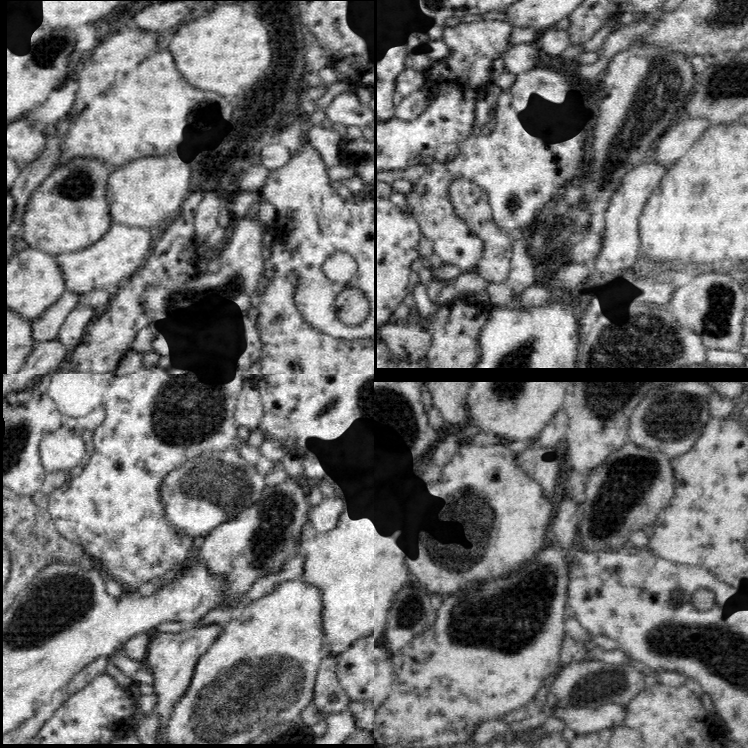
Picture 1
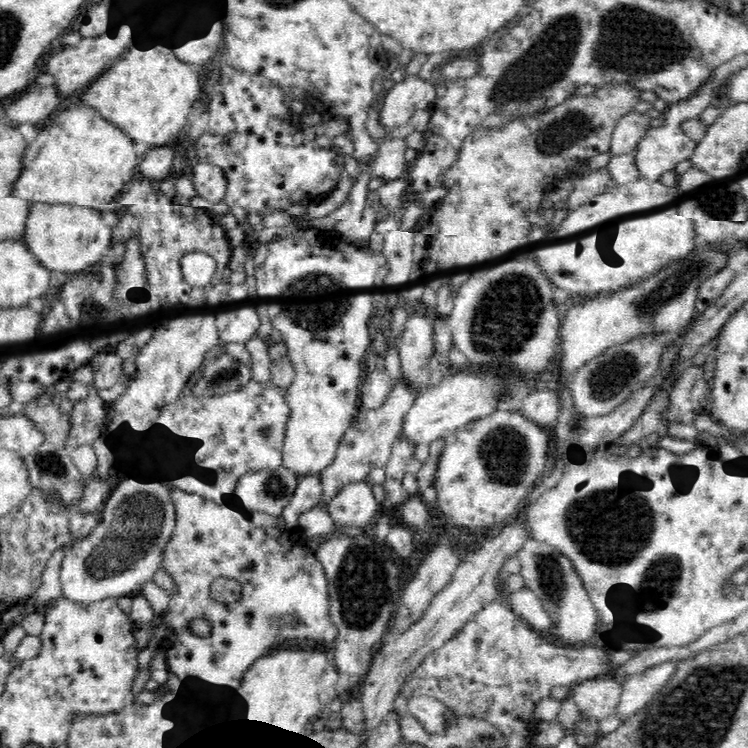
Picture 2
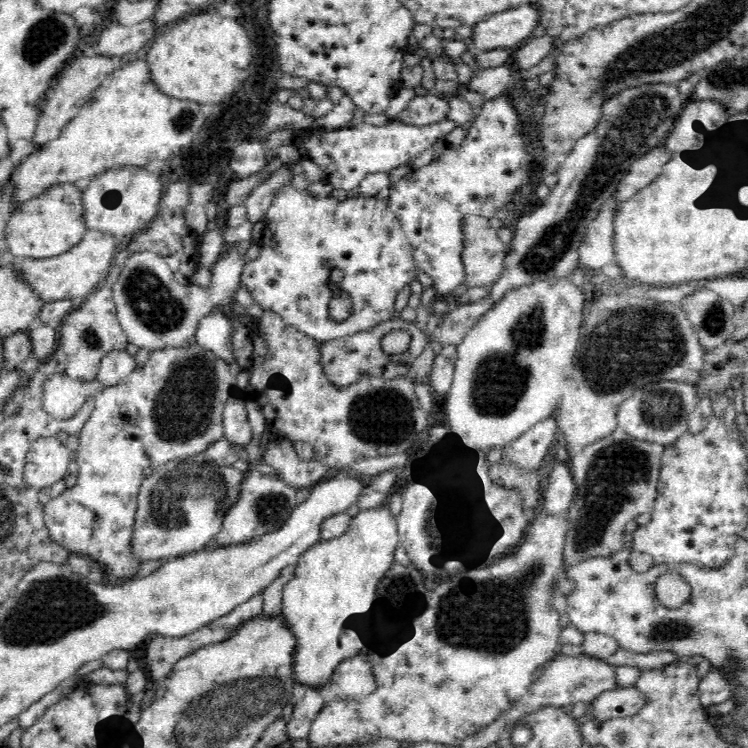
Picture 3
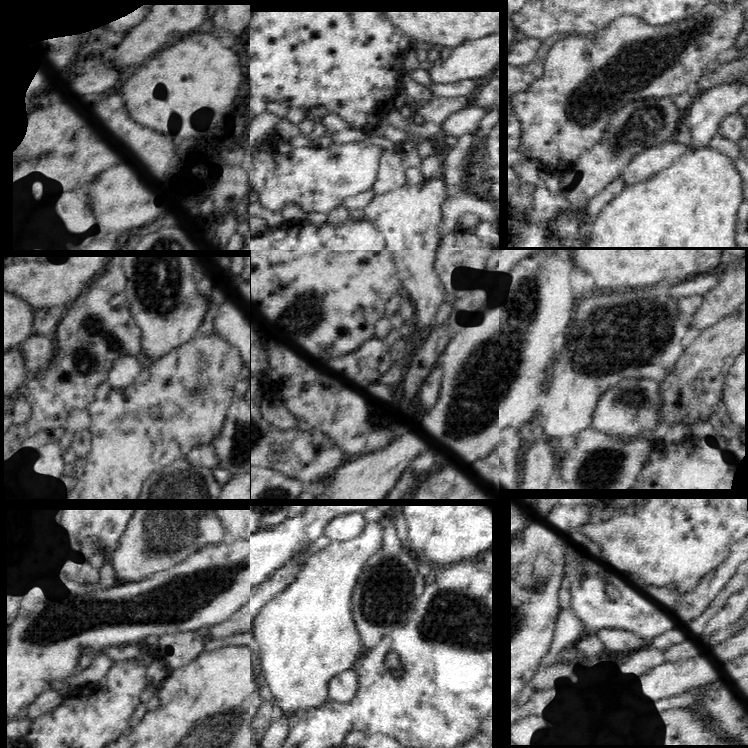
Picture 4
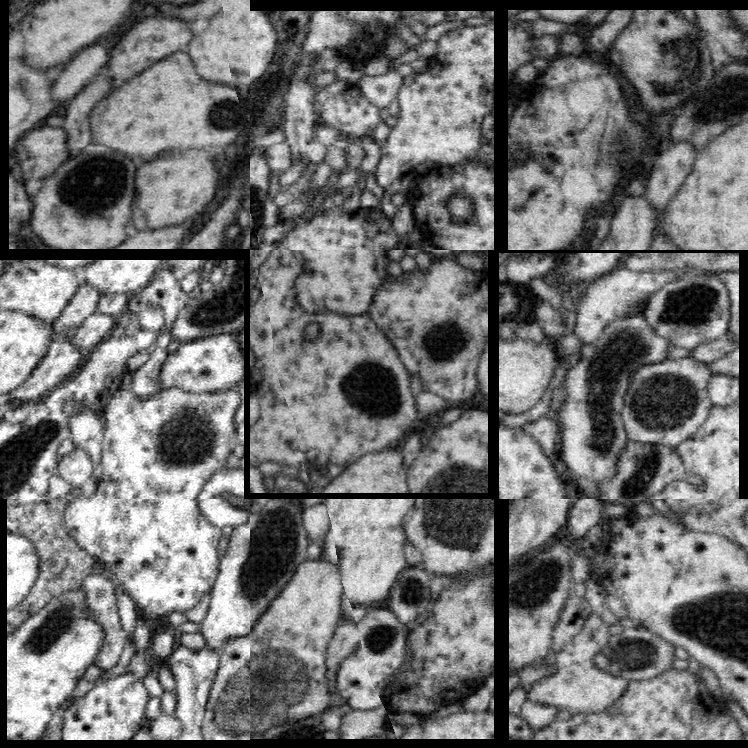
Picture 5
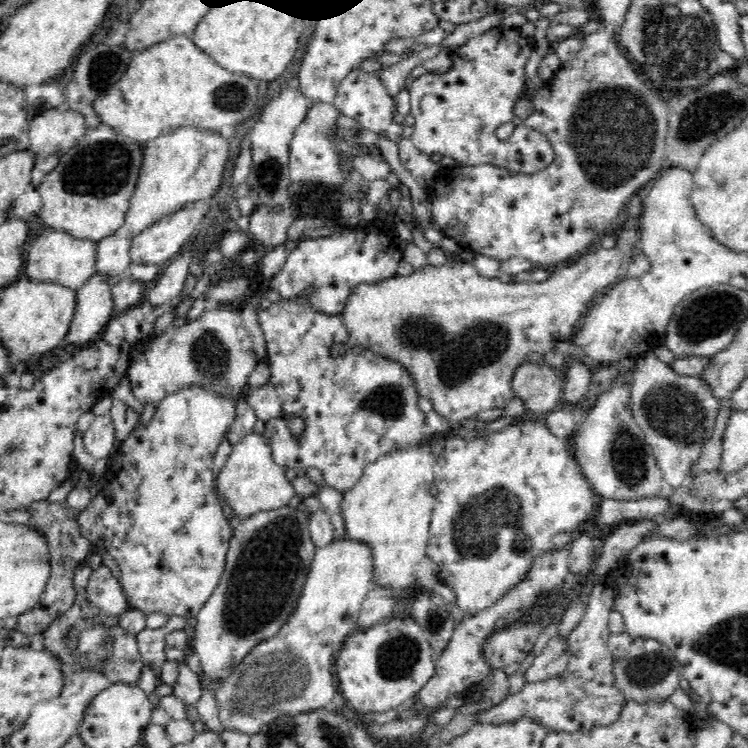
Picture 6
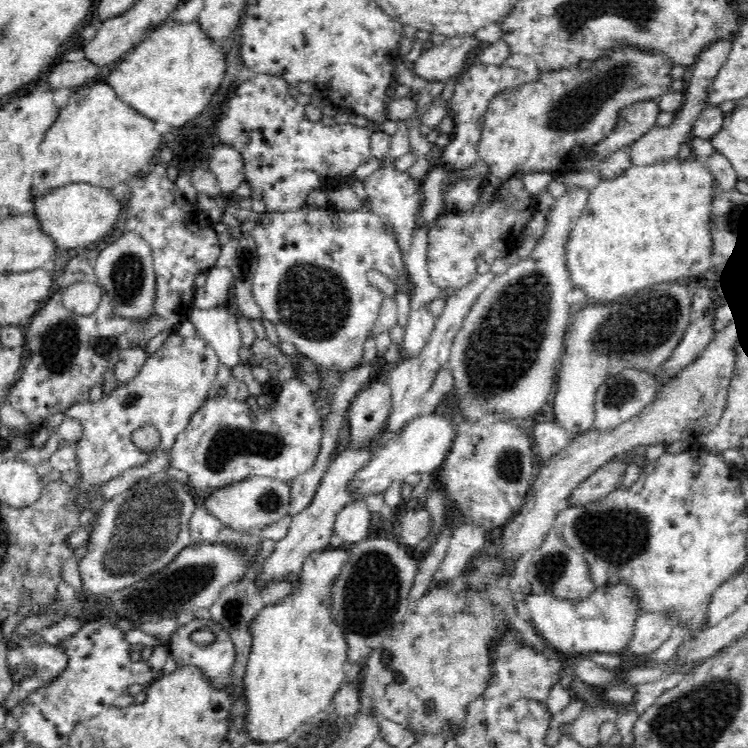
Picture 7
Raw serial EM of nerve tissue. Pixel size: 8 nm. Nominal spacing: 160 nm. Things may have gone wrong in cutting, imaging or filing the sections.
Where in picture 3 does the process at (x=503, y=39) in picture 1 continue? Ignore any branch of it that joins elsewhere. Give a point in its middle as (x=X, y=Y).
(x=346, y=157)

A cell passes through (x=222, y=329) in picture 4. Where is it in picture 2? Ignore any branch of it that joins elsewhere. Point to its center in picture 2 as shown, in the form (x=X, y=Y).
(x=238, y=318)

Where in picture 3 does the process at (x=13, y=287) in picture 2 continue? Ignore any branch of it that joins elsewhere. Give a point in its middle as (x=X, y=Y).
(x=44, y=228)

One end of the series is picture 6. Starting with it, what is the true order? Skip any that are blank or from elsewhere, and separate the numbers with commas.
6, 5, 1, 3, 4, 7, 2

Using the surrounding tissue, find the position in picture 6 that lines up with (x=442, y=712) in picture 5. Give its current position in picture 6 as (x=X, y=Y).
(x=450, y=731)

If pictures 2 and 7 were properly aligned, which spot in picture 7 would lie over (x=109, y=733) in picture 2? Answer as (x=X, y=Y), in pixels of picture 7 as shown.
(x=103, y=737)

